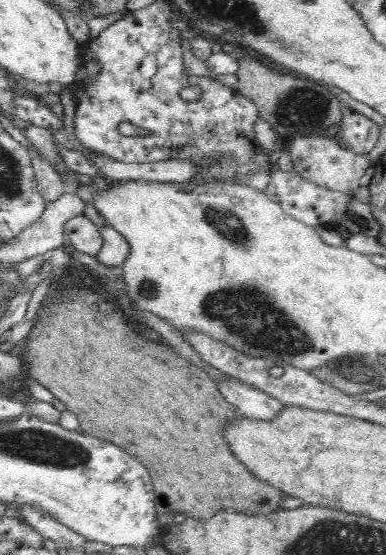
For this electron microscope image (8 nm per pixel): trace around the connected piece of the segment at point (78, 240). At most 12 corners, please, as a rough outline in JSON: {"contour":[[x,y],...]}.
{"contour":[[85,215],[71,217],[64,235],[75,250],[97,257],[99,227]]}

